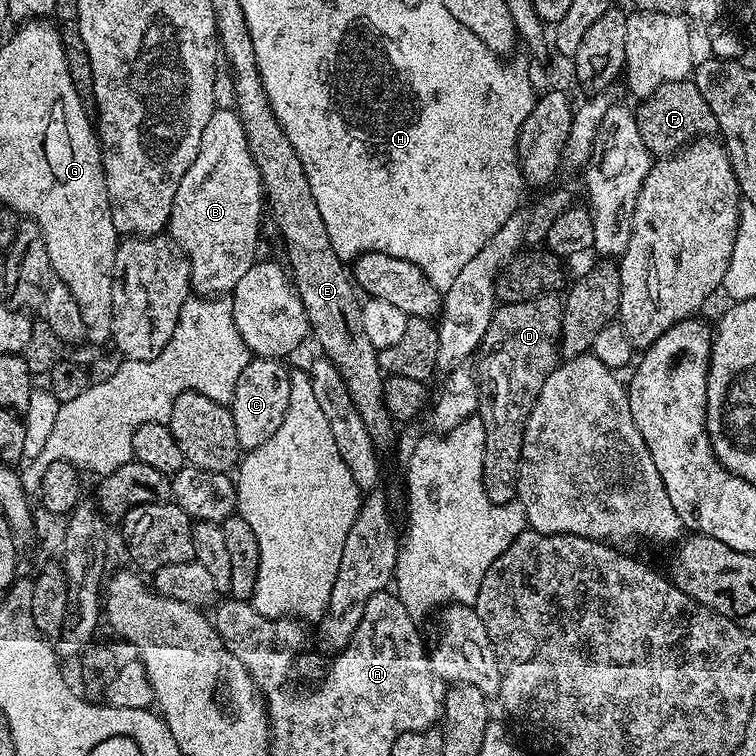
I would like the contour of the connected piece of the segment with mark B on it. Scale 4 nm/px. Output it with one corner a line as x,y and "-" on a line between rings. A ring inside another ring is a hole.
217,107
210,122
206,122
206,130
202,130
198,154
190,170
186,170
186,178
182,178
178,186
166,229
173,245
187,260
191,287
195,291
197,288
201,297
220,298
231,293
232,288
238,286
240,279
246,275
246,270
250,270
250,266
256,263
256,247
260,244
260,219
263,216
266,216
266,193
260,182
260,171
246,142
246,130
231,107

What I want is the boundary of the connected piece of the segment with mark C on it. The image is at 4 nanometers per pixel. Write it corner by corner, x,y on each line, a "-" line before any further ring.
249,359
246,370
238,374
238,386
234,386
232,395
232,417
234,427
238,430
238,442
241,449
251,450
262,446
282,426
282,418
286,418
286,406
290,406
290,378
292,372
283,359
266,360

